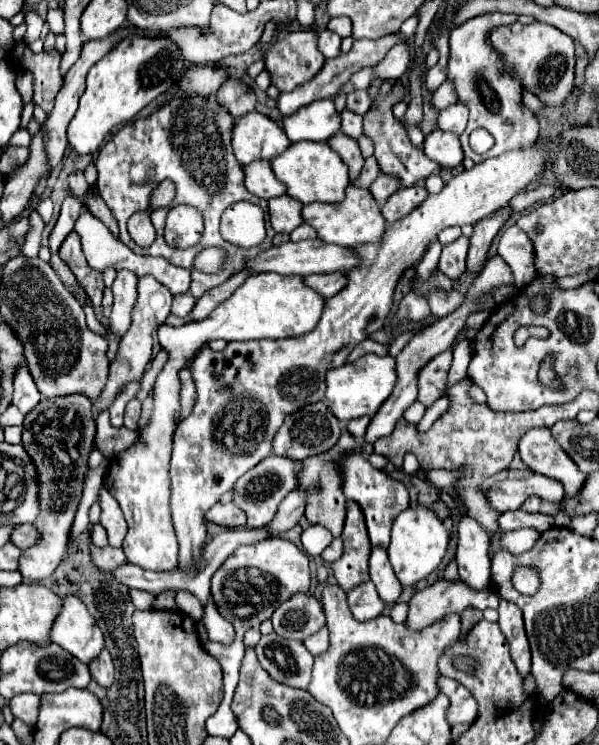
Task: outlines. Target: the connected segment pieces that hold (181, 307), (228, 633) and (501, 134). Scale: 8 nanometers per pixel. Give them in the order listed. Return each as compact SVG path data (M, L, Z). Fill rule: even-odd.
M179 294L179 296L175 296L175 298L173 298L171 314L179 316L179 318L185 318L185 316L189 316L189 312L191 312L193 304L195 304L195 298L193 298L193 296L189 298L187 294Z
M209 600L205 612L203 612L203 624L207 628L207 634L209 634L209 640L213 642L219 642L219 644L231 644L231 640L235 638L235 632L233 632L233 626L219 616L219 612L215 610L215 604L213 600Z
M501 12L483 14L457 26L449 38L449 46L451 46L449 78L455 82L459 100L469 106L469 122L461 136L461 146L463 146L465 158L471 158L473 162L483 162L487 158L499 156L503 152L511 152L515 148L527 148L527 144L535 144L535 138L539 136L537 118L521 104L523 88L519 80L503 68L499 54L491 48L489 42L485 42L485 34L489 30L501 24L511 24L513 20L517 20L515 14L501 14ZM475 128L485 128L495 138L495 146L485 154L475 154L469 148L469 134Z

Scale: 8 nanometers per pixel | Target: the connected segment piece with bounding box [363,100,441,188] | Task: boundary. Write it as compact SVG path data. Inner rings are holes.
M383 100L383 102L379 102L379 106L371 108L365 114L365 130L363 132L365 132L367 138L373 140L375 158L377 158L377 162L381 166L381 172L387 174L387 176L399 176L399 184L405 188L405 186L413 186L413 184L425 180L433 172L441 170L441 166L437 162L429 160L421 150L417 150L411 144L411 140L409 140L409 136L407 136L407 132L403 128L403 124L391 112L393 104L395 104L393 100Z

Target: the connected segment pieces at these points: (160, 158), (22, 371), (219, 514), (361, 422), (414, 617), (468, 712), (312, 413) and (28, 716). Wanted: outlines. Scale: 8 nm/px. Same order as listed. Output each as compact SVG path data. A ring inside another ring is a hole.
M199 96L177 98L177 100L173 98L167 106L155 110L151 116L135 120L135 122L123 126L121 130L117 130L113 134L113 138L101 148L97 164L95 164L97 172L99 172L97 190L99 190L99 196L105 200L105 204L109 206L109 210L113 212L113 216L119 222L121 242L125 246L129 246L135 254L161 256L175 266L187 268L191 272L191 288L189 290L195 298L199 298L207 288L215 288L219 284L223 284L227 278L231 278L233 274L237 274L241 270L241 262L245 262L245 260L253 258L255 254L273 246L275 230L271 228L269 218L267 218L267 238L255 248L235 248L221 240L219 218L221 218L221 212L229 204L235 204L239 200L255 202L267 214L267 202L257 196L251 196L251 192L247 192L247 188L243 186L243 170L231 150L231 138L229 138L231 124L233 124L233 116L227 114L215 102L215 98L199 98ZM163 180L171 180L177 188L171 206L173 204L175 206L191 204L191 206L199 208L199 212L203 214L205 234L199 242L199 252L203 248L211 248L211 246L223 248L223 252L227 252L227 268L223 268L223 272L215 272L215 276L207 276L205 272L195 272L195 266L193 266L195 254L191 252L191 248L177 250L177 248L171 248L165 244L163 224L165 224L169 206L151 208L151 194ZM135 212L149 212L149 218L155 226L157 238L147 248L137 246L135 240L127 232L127 220Z
M25 366L17 370L13 386L15 386L15 392L13 392L13 404L15 404L23 414L31 412L31 410L39 404L41 394L39 394L39 390L35 388L35 382L31 380L31 372L27 372Z
M233 502L231 504L215 504L207 514L205 518L209 522L215 522L215 524L221 524L221 526L229 526L229 528L235 528L235 526L245 526L245 512L235 506Z
M361 416L359 420L351 420L347 424L347 430L353 432L353 436L355 436L357 442L363 442L365 440L365 430L367 430L369 422L371 422L371 416Z
M437 578L437 582L425 586L423 590L415 592L415 596L409 600L409 616L407 616L407 626L413 628L413 630L421 630L429 624L433 624L435 620L443 618L445 614L461 614L465 608L479 608L479 610L485 610L485 608L497 608L499 604L499 596L495 592L489 592L489 590L473 590L473 588L467 588L467 584L463 584L463 580L457 580L457 582L451 582L447 578Z
M439 676L439 690L449 698L449 710L447 710L449 726L471 724L477 718L477 702L465 686L461 686L451 678Z
M315 402L309 404L307 408L301 408L299 412L293 412L291 416L287 416L287 420L281 424L279 432L275 434L273 440L273 454L277 456L287 456L291 460L305 460L309 456L317 456L323 454L327 450L331 450L335 446L335 442L341 436L341 424L335 416L331 416L331 412L327 410L327 406L323 402Z
M19 694L11 698L11 712L15 718L23 720L29 728L33 728L37 722L37 714L39 714L39 696Z

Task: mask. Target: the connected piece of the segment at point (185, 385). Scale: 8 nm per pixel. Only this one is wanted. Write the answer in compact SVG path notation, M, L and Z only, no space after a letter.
M183 368L181 376L181 418L187 418L191 414L191 408L195 406L195 382L191 380L189 368Z

